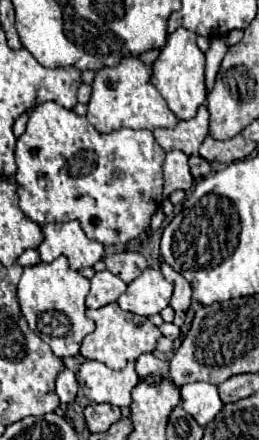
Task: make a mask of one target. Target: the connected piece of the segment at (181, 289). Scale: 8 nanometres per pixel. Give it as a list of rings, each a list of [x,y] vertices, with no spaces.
[[[162,263],[162,273],[166,277],[166,281],[174,287],[174,293],[170,297],[170,307],[174,311],[188,311],[190,303],[192,303],[192,289],[190,289],[190,283],[176,271],[172,271],[172,267],[168,267],[166,263]]]

